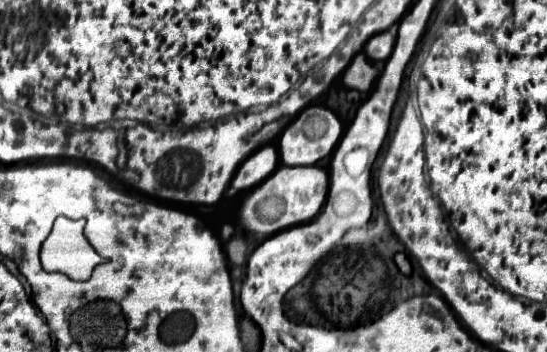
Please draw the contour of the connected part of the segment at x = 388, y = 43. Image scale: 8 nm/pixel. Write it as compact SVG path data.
M393 25L391 29L373 35L367 43L365 43L365 55L371 61L385 61L395 45L395 37L397 37L397 25Z

